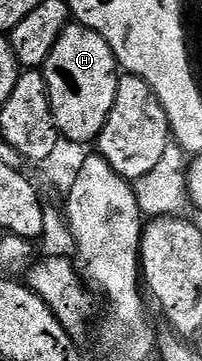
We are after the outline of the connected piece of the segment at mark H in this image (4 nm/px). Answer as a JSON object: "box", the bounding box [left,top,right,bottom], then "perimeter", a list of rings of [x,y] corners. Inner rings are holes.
{"box":[43,23,119,144],"perimeter":[[[70,23],[55,42],[43,71],[58,133],[77,144],[96,141],[111,114],[119,79],[119,65],[109,43],[95,30]]]}

